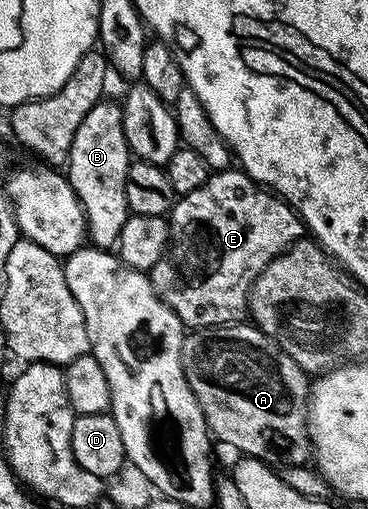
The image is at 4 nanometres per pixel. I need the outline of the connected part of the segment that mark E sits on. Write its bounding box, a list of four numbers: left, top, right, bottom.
[152,170,304,330]

